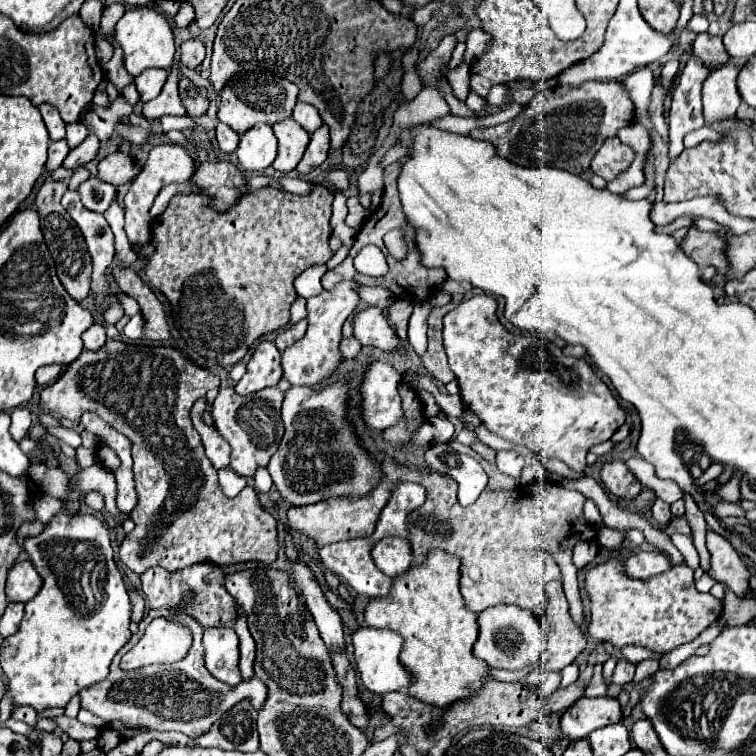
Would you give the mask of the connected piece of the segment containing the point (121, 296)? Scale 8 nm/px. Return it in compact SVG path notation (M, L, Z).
M120 289L114 294L117 296L125 315L132 317L140 312L140 306L135 299L128 296Z

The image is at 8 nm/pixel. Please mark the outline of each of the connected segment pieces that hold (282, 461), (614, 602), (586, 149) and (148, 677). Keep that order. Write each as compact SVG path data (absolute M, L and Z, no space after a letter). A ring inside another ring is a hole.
M340 384L314 390L292 386L284 392L282 420L286 434L278 452L268 464L268 472L290 506L306 506L322 502L330 496L364 496L382 478L380 466L362 450L354 428L346 422L348 390Z
M614 554L610 560L586 572L586 590L592 600L588 632L594 640L610 642L614 648L644 646L666 654L692 642L712 620L720 616L722 604L714 596L700 594L694 588L694 570L688 564L672 566L670 572L654 578L634 580L624 576L622 556L624 554Z
M586 82L576 88L556 86L538 92L526 108L510 122L472 130L468 136L494 144L496 152L518 166L564 168L572 174L584 174L596 154L602 138L612 138L634 118L634 104L622 82ZM596 126L600 132L596 134Z
M166 606L160 610L150 610L139 623L137 633L132 635L130 642L114 658L114 662L110 666L110 674L102 682L92 684L80 692L80 706L92 714L104 718L106 724L112 730L118 730L122 738L130 738L134 728L138 728L138 730L176 730L190 738L196 738L196 736L202 736L204 732L208 732L214 722L218 722L226 712L230 712L234 708L234 704L238 704L242 700L252 702L254 710L258 710L258 712L264 706L268 688L260 678L252 676L250 680L244 680L238 686L228 686L228 684L216 680L206 670L204 648L202 648L204 628L200 626L200 622L196 622L182 609L176 614L175 619L186 624L194 634L194 644L192 644L188 656L176 664L154 664L154 666L146 666L140 670L124 672L118 666L120 658L142 638L146 626L154 618L172 616L172 610Z

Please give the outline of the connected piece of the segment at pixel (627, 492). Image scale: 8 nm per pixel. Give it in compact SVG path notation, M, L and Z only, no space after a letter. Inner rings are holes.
M622 460L606 462L600 470L600 478L604 482L604 488L612 492L616 498L634 498L642 490L638 478L626 468Z

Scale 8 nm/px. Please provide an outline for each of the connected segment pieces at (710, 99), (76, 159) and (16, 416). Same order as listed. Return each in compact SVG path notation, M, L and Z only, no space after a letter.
M730 58L730 62L724 68L710 72L708 80L704 80L702 102L704 102L704 118L708 126L714 122L736 120L736 108L742 102L736 86L736 76L744 64L746 60Z
M90 134L90 136L84 140L84 144L80 144L80 146L74 148L74 150L70 150L70 154L66 156L66 160L64 160L62 166L68 168L68 170L76 170L76 168L88 164L88 162L96 156L98 148L100 148L100 140L96 138L96 134Z
M18 407L11 413L11 425L9 431L16 442L19 442L27 434L31 426L31 411L28 407Z

